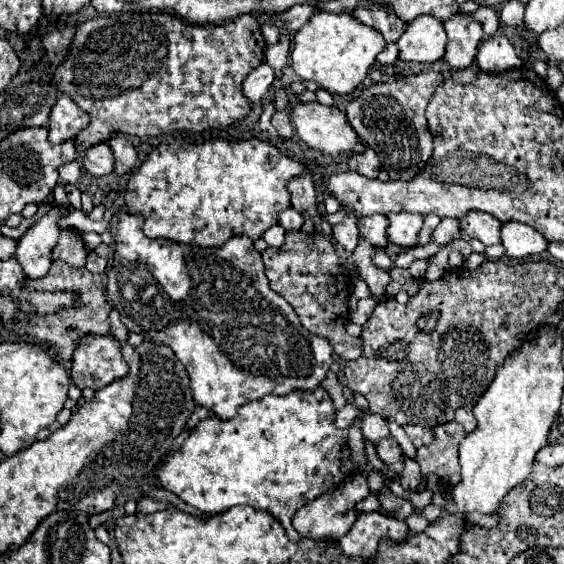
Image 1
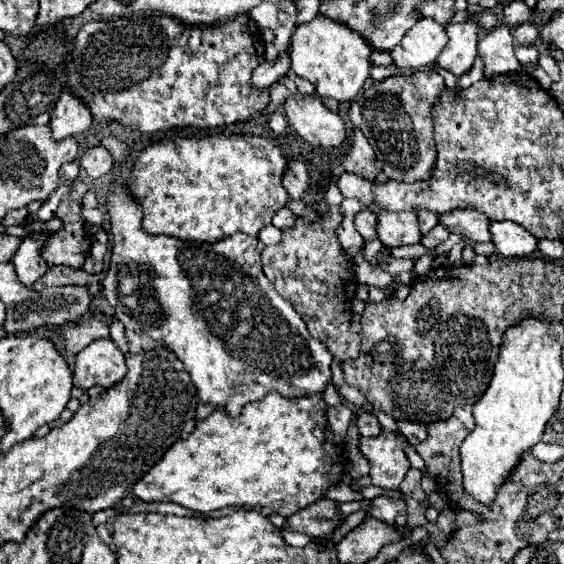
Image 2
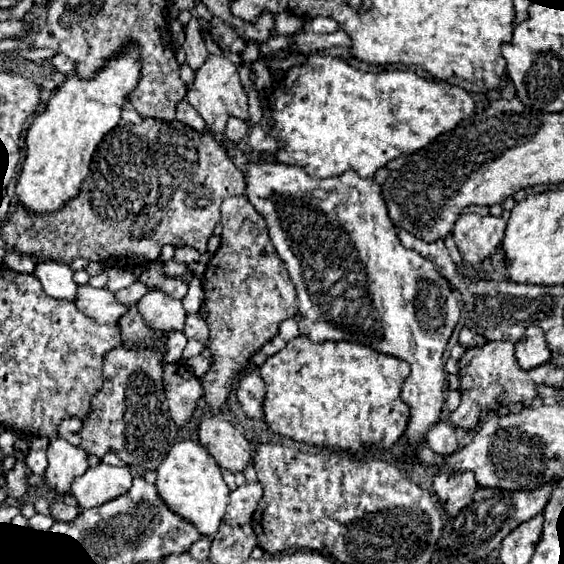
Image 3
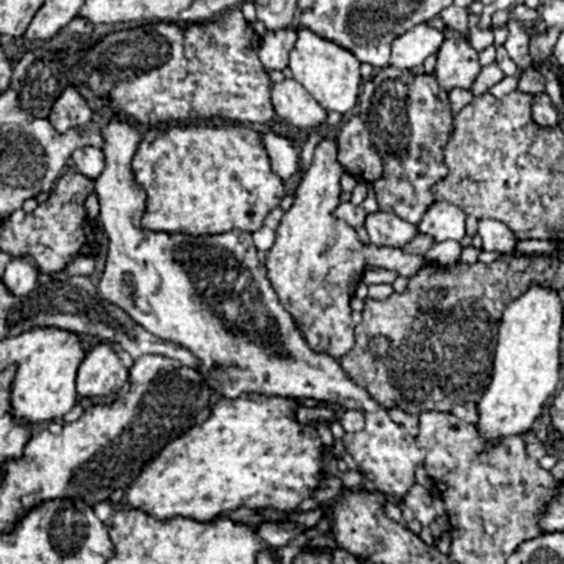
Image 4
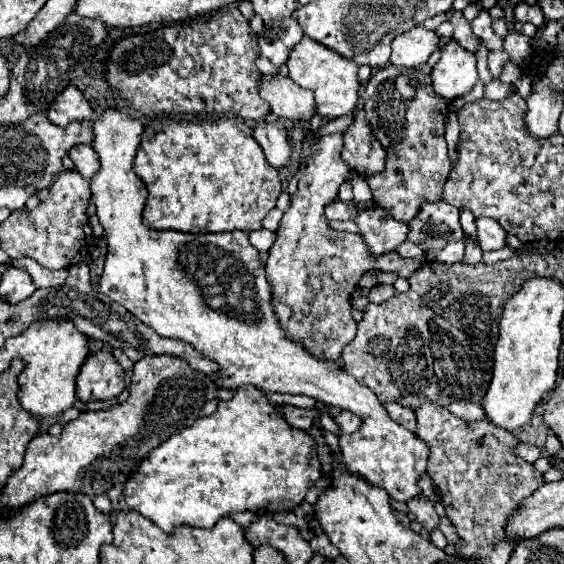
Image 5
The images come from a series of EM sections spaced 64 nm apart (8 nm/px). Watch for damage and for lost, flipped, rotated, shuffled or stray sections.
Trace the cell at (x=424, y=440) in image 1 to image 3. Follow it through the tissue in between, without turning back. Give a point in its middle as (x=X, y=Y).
(x=185, y=112)

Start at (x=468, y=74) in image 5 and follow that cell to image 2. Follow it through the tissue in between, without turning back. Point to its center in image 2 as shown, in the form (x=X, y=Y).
(x=460, y=55)

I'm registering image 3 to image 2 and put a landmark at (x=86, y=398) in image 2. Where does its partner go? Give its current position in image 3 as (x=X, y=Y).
(x=498, y=209)

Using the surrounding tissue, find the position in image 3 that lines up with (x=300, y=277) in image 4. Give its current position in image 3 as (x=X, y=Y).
(x=263, y=283)

